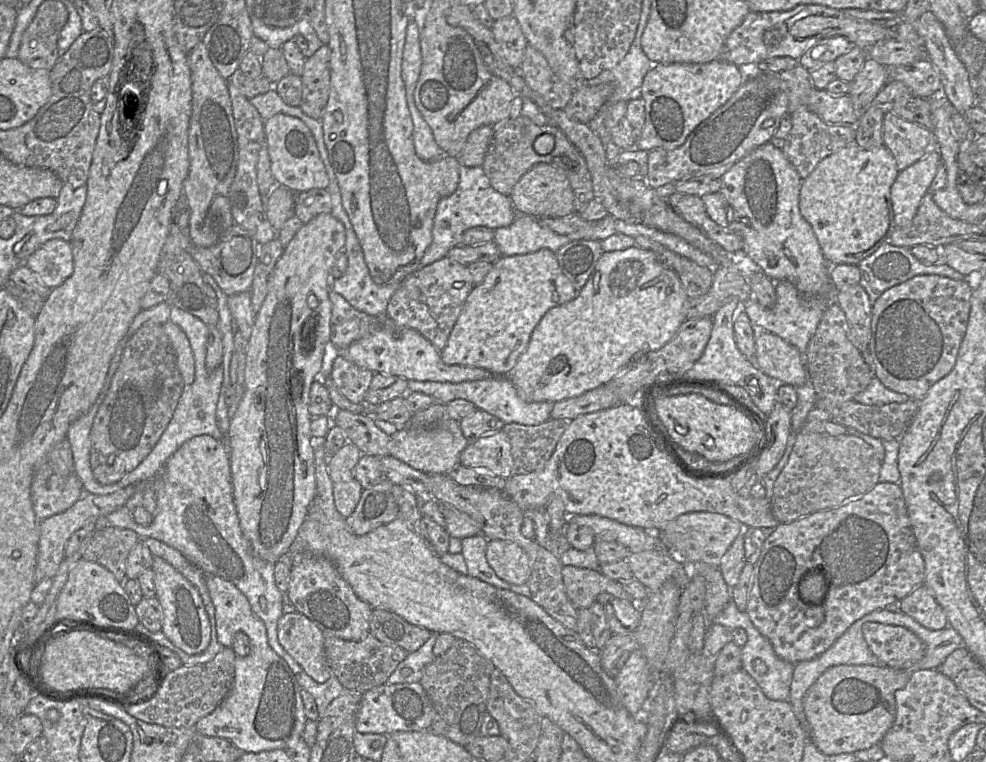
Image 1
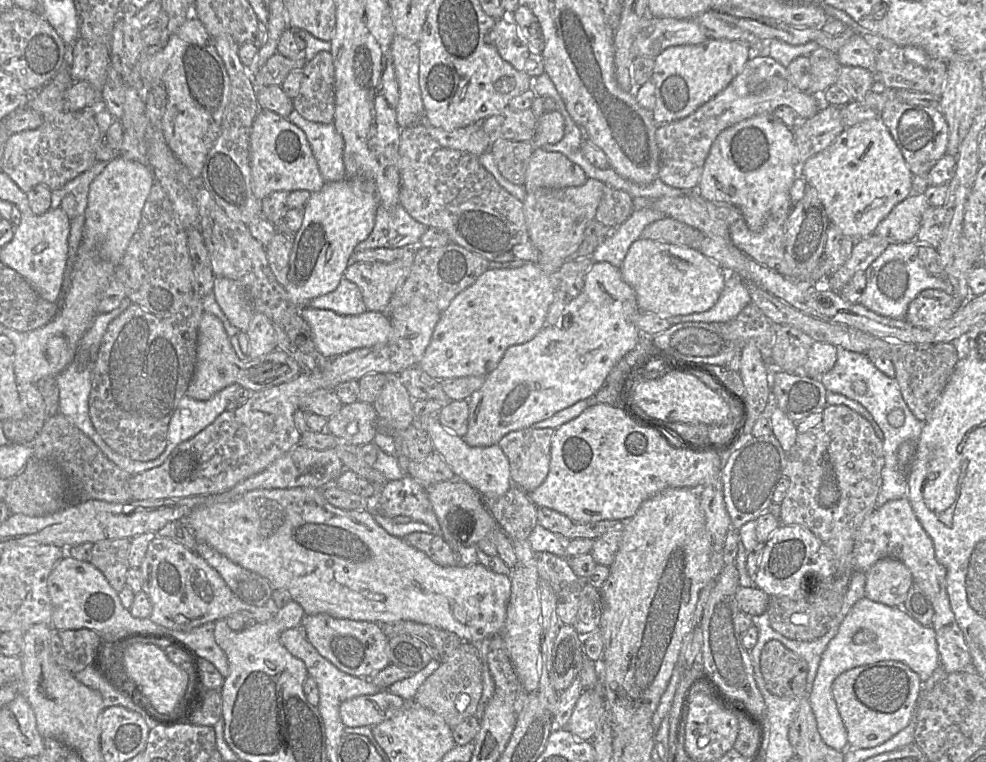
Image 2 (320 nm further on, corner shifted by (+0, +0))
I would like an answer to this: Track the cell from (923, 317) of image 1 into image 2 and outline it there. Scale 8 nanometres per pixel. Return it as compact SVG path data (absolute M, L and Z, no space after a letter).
M926 289L910 302L904 319L915 327L929 329L950 318L963 303L944 291Z

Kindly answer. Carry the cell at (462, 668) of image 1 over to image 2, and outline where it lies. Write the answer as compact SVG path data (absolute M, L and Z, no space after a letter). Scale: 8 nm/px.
M463 641L455 652L423 682L413 702L439 715L453 729L469 716L475 716L482 694L482 662L477 647Z

